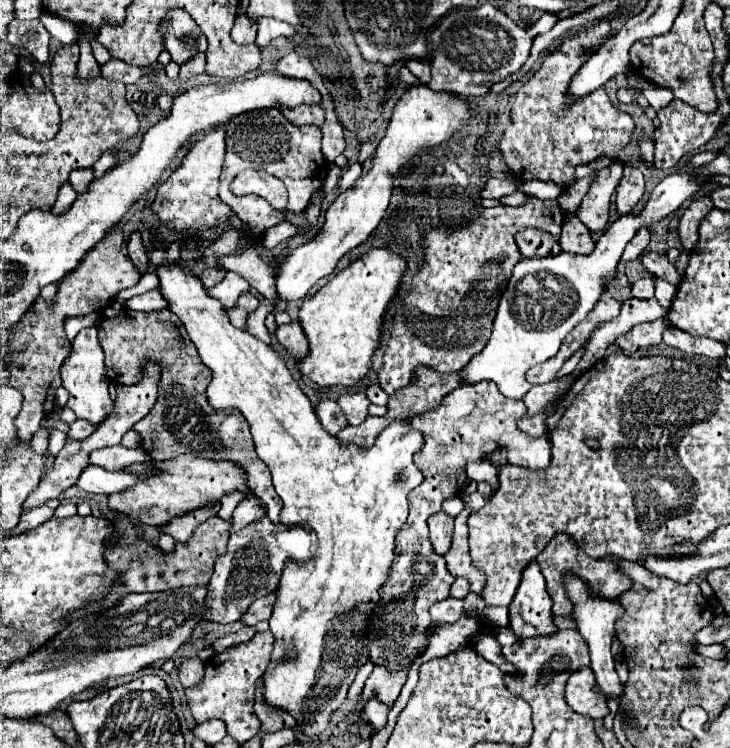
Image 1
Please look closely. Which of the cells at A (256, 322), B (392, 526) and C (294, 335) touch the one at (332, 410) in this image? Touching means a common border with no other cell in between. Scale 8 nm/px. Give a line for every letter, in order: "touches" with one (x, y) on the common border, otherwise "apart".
A: apart
B: touches (322, 424)
C: apart

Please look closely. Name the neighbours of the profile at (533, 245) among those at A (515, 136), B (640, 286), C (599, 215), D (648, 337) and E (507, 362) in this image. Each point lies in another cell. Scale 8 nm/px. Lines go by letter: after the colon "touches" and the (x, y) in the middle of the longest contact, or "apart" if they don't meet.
A: apart
B: apart
C: apart
D: apart
E: touches (541, 257)

